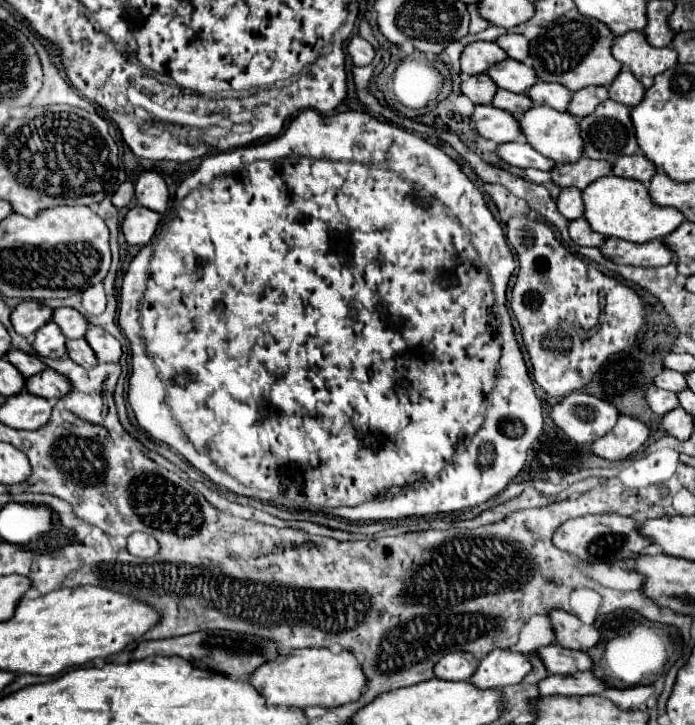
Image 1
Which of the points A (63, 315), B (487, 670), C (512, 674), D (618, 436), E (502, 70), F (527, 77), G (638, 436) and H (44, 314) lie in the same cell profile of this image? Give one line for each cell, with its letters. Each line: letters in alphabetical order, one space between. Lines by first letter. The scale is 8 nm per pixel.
A
B C
D G
E F
H

